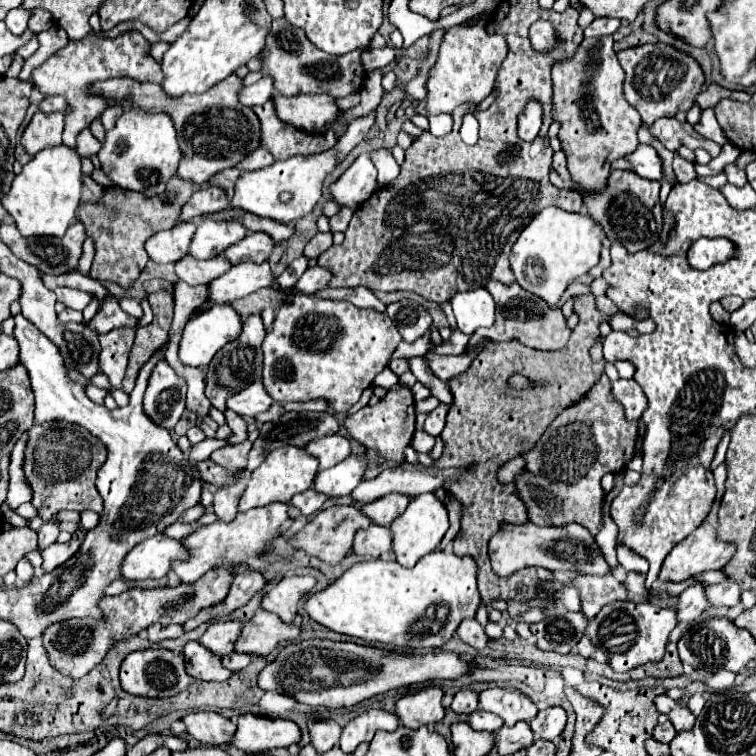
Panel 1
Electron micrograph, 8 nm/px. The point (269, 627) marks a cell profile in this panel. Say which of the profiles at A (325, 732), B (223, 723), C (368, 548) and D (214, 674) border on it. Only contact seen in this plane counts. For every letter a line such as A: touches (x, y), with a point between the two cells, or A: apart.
A: apart
B: apart
C: apart
D: apart

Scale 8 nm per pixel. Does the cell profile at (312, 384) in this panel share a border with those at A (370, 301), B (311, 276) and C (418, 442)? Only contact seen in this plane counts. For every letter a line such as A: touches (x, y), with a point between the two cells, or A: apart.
A: touches (349, 302)
B: touches (300, 293)
C: apart

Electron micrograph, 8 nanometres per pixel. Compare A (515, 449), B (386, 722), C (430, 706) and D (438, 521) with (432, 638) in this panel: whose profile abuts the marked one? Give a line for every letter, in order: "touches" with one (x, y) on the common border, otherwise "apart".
A: touches (476, 569)
B: apart
C: apart
D: touches (416, 563)

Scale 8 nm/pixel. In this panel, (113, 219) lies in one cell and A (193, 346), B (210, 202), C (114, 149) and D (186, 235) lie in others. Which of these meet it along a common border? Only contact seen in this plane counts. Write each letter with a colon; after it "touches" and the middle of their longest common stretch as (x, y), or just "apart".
A: apart
B: touches (187, 202)
C: touches (144, 195)
D: touches (151, 236)

